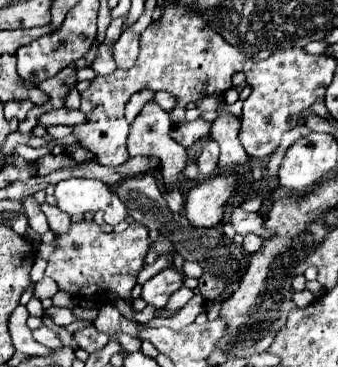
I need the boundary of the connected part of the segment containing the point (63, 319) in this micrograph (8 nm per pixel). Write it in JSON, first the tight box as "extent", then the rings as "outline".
{"extent":[43,305,75,327],"outline":[[[51,305],[49,309],[43,309],[43,315],[47,315],[55,325],[61,325],[61,327],[75,321],[75,315],[71,309],[63,309],[63,307],[55,307],[55,305]]]}

